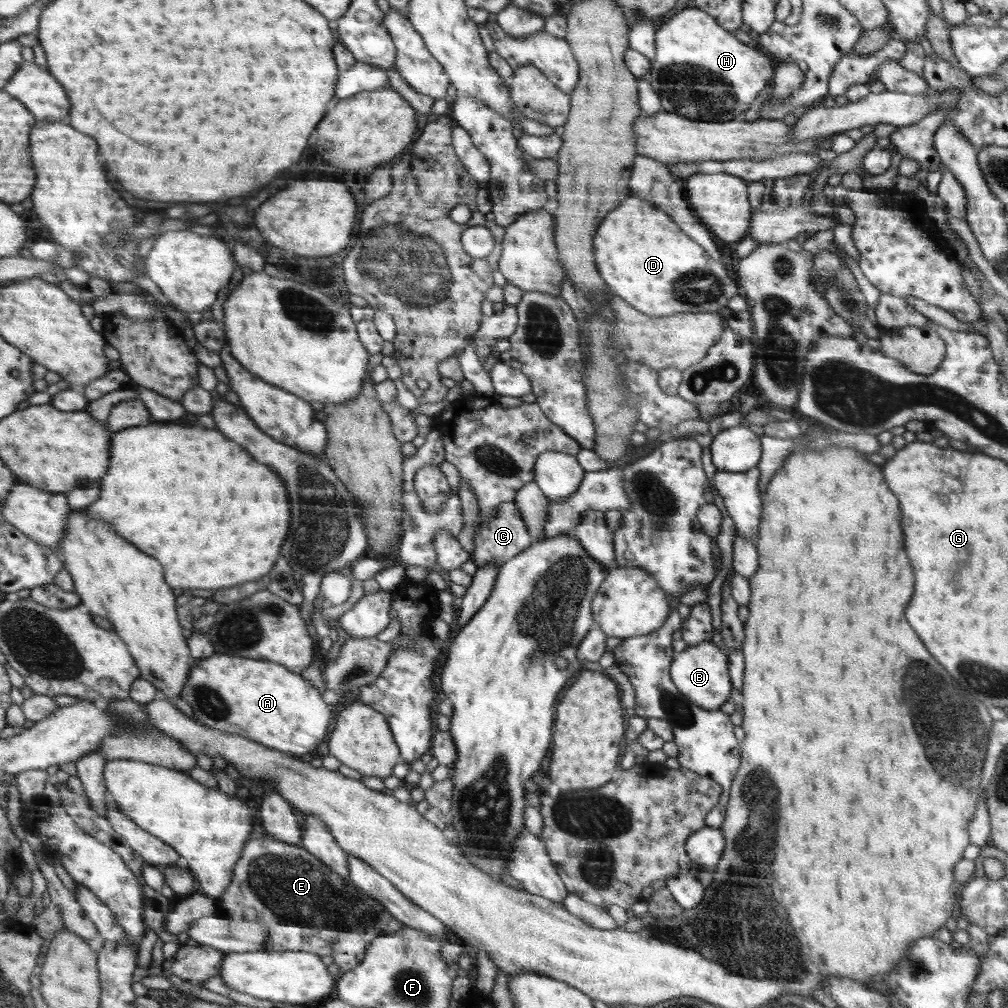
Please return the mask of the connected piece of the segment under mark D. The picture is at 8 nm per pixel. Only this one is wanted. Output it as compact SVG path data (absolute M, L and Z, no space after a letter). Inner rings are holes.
M630 194L623 202L620 208L616 208L616 212L612 212L612 216L608 216L608 220L603 220L604 224L599 225L594 242L596 264L600 264L600 276L608 280L607 286L611 293L651 317L676 313L719 313L728 304L728 300L738 294L736 284L728 278L720 263L706 258L703 246L686 236L668 214L634 194Z

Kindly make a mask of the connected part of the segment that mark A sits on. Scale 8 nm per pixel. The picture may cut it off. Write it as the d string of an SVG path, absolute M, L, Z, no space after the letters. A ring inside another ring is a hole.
M216 654L197 661L180 698L190 704L195 719L208 727L247 737L248 740L254 740L255 744L296 758L312 752L322 742L330 722L330 708L322 700L322 694L304 680L300 673L292 672L283 664L272 661L254 660L230 654Z

